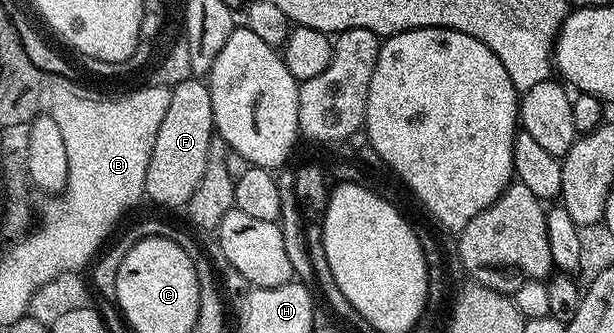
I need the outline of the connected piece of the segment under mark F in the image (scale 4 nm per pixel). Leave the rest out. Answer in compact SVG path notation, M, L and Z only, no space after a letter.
M192 76L172 87L168 112L164 112L160 132L156 132L156 144L152 144L152 156L148 160L145 197L151 198L158 206L185 207L192 192L196 192L196 184L200 184L204 176L204 168L208 168L208 148L215 134L209 85L201 77Z

